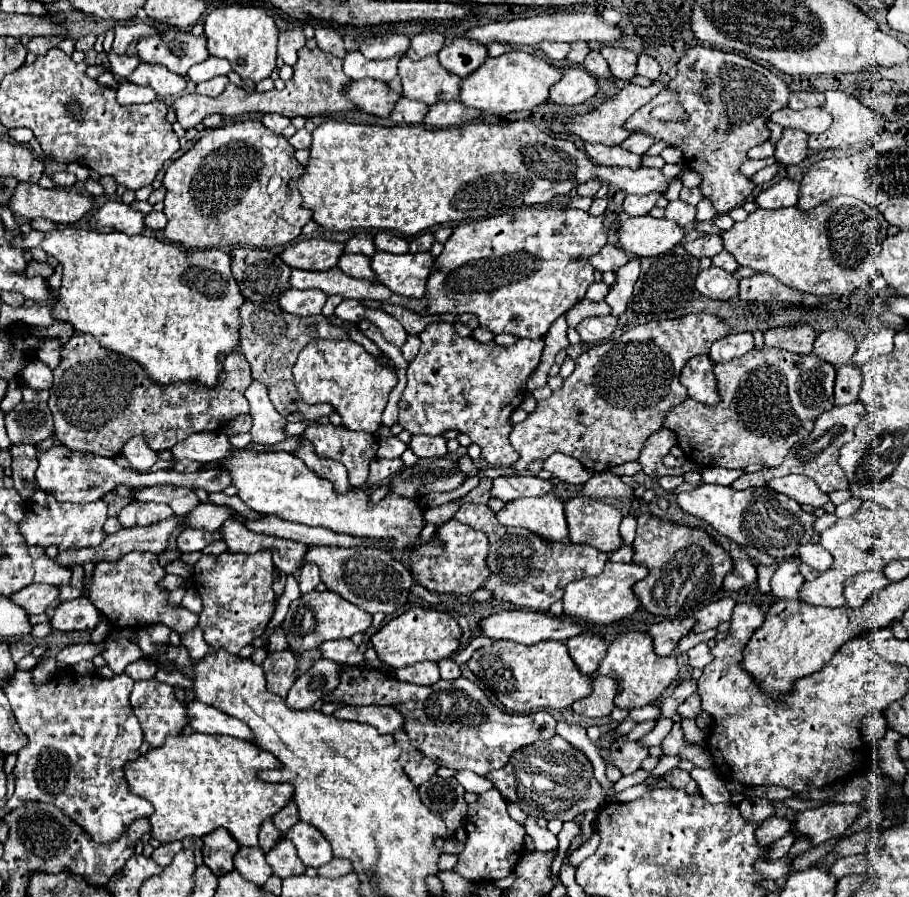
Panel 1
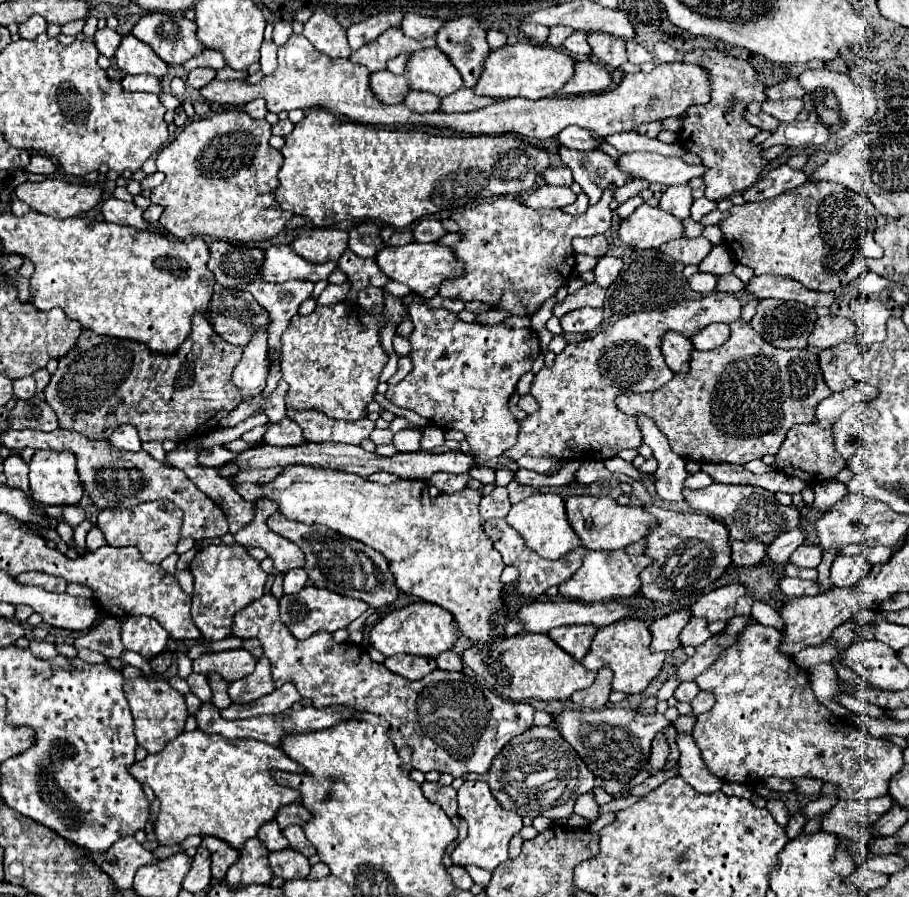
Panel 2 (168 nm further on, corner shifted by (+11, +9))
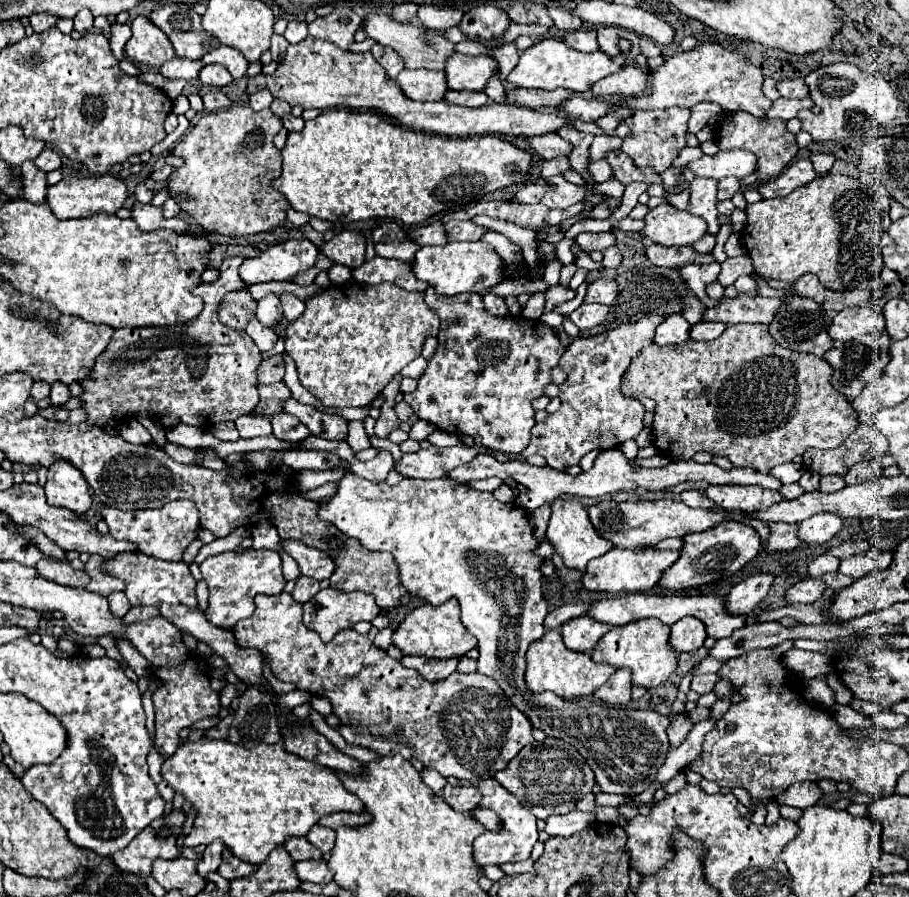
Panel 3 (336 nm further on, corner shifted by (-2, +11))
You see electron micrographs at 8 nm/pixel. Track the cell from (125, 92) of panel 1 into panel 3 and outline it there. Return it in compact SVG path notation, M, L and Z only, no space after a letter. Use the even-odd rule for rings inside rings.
M173 58L165 66L159 68L159 74L167 80L193 80L199 76L199 70L203 68L201 60L185 60L185 58Z

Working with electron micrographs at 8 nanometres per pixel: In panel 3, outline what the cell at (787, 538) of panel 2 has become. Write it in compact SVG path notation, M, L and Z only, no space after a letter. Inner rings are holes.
M815 514L809 520L799 522L799 538L805 544L823 544L833 538L843 524L843 518L837 514Z

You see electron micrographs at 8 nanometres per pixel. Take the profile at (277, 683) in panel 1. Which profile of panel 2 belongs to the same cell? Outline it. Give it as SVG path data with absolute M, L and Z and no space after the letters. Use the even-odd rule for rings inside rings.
M260 658L256 662L256 670L236 682L230 684L228 696L234 704L250 704L252 700L258 700L274 690L272 678L270 678L270 664L268 658Z

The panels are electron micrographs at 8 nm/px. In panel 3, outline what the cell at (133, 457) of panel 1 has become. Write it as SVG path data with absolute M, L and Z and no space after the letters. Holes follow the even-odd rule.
M137 420L127 422L127 424L121 428L119 434L121 434L127 442L131 442L131 444L151 444L151 442L153 442L153 438L151 438L151 434L147 432L147 428L141 426Z

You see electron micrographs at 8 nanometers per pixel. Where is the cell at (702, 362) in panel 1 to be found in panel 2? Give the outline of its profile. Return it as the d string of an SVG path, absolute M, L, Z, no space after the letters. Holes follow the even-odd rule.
M672 330L666 332L662 336L660 350L662 350L662 356L672 372L686 372L688 370L692 342L688 338L684 338L680 332L672 332Z

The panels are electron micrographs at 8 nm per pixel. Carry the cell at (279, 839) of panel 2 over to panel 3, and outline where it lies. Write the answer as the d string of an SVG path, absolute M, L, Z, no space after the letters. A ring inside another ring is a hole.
M287 838L285 840L285 846L283 846L291 858L295 860L309 860L309 858L321 858L321 852L307 842L307 838Z

